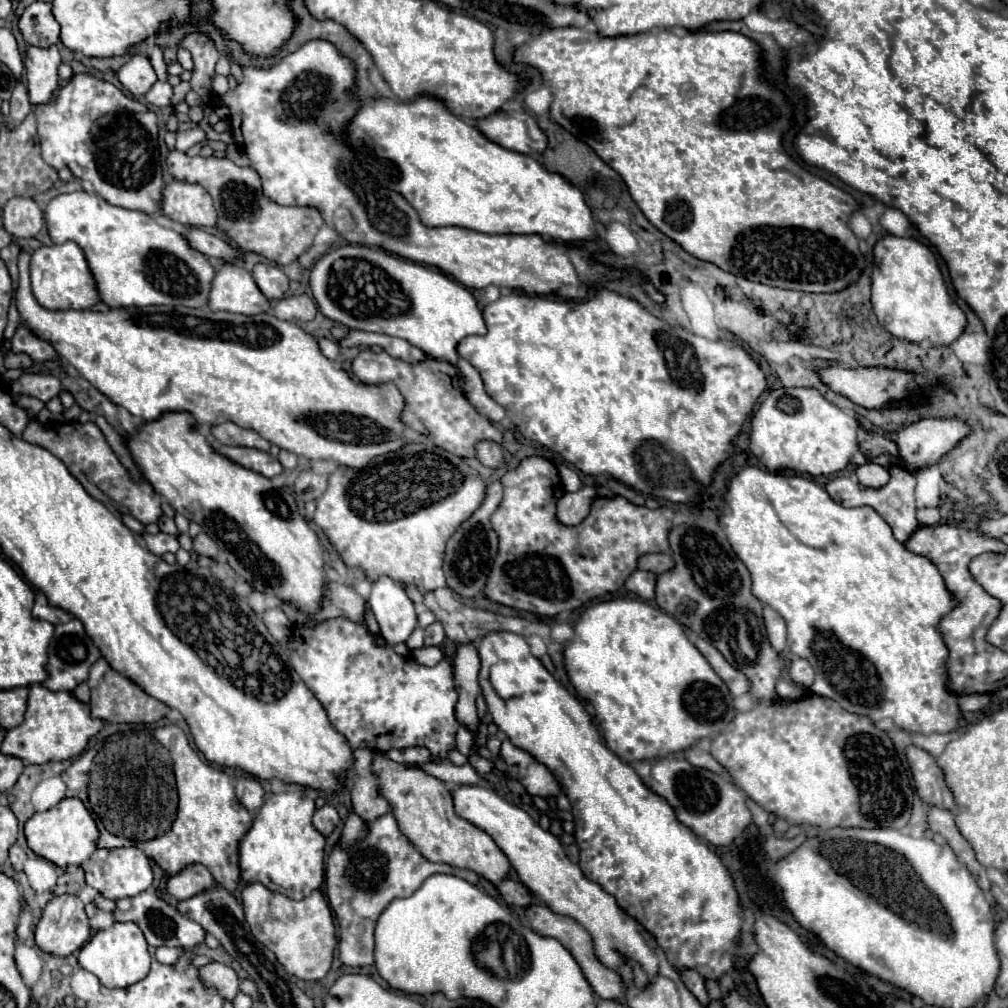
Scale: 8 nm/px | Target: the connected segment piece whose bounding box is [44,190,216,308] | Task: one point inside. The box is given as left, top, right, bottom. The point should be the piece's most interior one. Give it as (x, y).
(135, 262)

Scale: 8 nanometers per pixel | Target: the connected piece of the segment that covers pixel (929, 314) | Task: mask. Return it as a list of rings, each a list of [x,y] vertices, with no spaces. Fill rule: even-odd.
[[[886,236],[874,246],[874,256],[872,306],[878,322],[892,336],[916,344],[930,340],[936,346],[950,346],[960,338],[968,324],[966,314],[948,294],[940,266],[928,246],[910,238]]]

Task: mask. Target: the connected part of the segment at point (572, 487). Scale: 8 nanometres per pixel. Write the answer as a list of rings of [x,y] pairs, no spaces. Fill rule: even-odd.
[[[560,464],[558,466],[558,472],[560,472],[560,478],[562,478],[562,484],[568,492],[576,492],[580,486],[582,486],[582,480],[578,476],[578,472],[574,472],[570,466],[566,464]]]

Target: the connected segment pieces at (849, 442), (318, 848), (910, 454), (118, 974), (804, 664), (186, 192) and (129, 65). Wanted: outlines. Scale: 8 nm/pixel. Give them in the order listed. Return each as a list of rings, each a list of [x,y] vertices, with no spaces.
[[[814,388],[770,390],[752,418],[750,450],[768,472],[834,474],[848,464],[864,464],[866,456],[858,444],[860,422],[830,404]]]
[[[290,790],[282,794],[272,794],[258,810],[252,828],[240,842],[240,872],[242,882],[254,884],[260,882],[272,892],[280,892],[292,900],[306,898],[312,890],[318,890],[324,882],[324,846],[326,838],[312,826],[314,800],[308,800],[302,790]]]
[[[960,418],[952,420],[920,420],[908,428],[898,430],[890,438],[898,444],[900,456],[914,468],[932,466],[956,442],[968,434],[968,426]]]
[[[114,922],[110,928],[98,930],[90,942],[80,948],[78,962],[84,970],[96,974],[106,988],[126,988],[148,974],[150,952],[142,930],[134,922]]]
[[[794,658],[794,660],[790,662],[790,678],[792,678],[792,682],[796,682],[798,686],[810,688],[812,682],[814,682],[814,670],[812,670],[810,662],[804,660],[804,658]]]
[[[172,180],[164,184],[160,210],[174,222],[188,226],[214,226],[216,210],[210,194],[200,184]]]
[[[136,54],[136,56],[130,58],[130,62],[126,62],[118,70],[118,80],[134,96],[144,96],[154,86],[154,82],[158,78],[156,78],[156,74],[154,74],[154,70],[150,66],[148,56]]]

